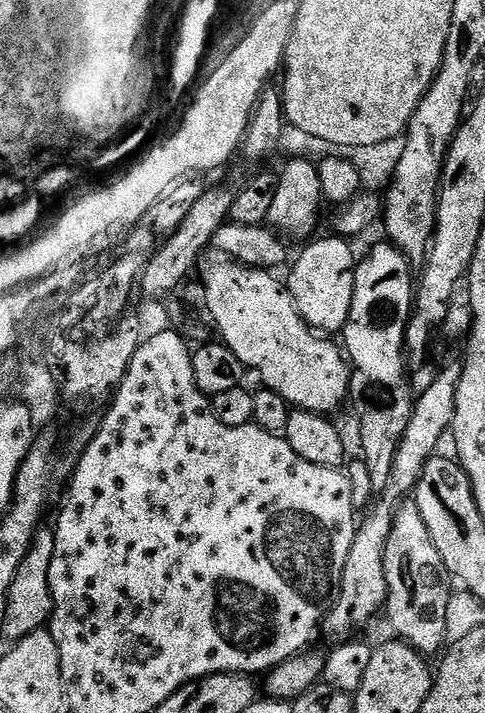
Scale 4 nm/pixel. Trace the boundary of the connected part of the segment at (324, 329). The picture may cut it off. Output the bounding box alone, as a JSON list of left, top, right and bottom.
[286,234,358,334]

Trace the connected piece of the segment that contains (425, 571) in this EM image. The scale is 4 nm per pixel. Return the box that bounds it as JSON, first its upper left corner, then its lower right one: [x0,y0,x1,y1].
[384,499,454,658]

